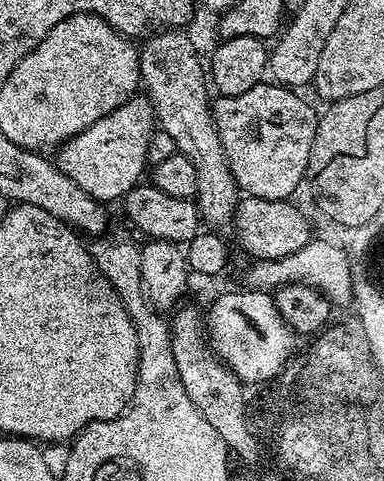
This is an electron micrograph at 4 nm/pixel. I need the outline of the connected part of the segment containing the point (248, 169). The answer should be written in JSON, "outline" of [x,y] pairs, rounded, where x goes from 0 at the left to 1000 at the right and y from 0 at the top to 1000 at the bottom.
{"outline":[[[708,170],[667,175],[643,187],[643,195],[568,198],[549,222],[620,393],[635,405],[664,412],[753,416],[760,399],[781,387],[784,372],[797,372],[805,353],[828,227],[815,227],[766,185],[734,183]]]}

